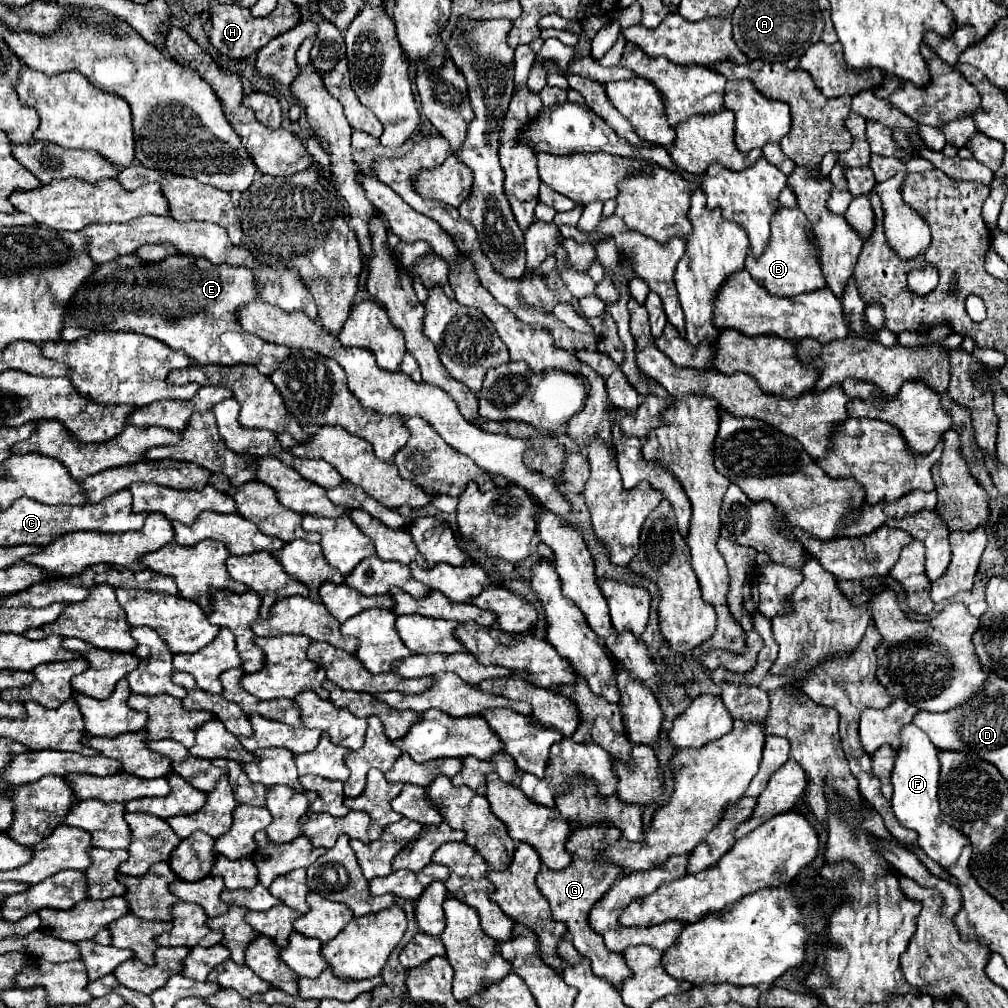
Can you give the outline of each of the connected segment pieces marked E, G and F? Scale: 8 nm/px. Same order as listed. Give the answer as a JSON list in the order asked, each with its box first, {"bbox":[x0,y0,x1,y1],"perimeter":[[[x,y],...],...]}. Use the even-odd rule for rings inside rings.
[{"bbox":[60,254,292,376],"perimeter":[[[126,254],[96,266],[82,288],[68,300],[60,336],[64,342],[74,342],[104,330],[136,332],[156,338],[172,350],[182,350],[196,364],[252,364],[268,376],[292,350],[264,342],[236,326],[232,310],[252,298],[258,298],[258,292],[248,268],[212,266],[184,254],[170,256],[164,262],[144,262],[134,254]]]},{"bbox":[536,822,632,988],"perimeter":[[[602,822],[590,826],[572,826],[572,832],[566,842],[566,850],[572,854],[572,864],[564,870],[548,870],[548,868],[540,870],[540,874],[536,876],[536,886],[540,894],[548,900],[552,916],[568,926],[574,948],[578,950],[580,956],[590,960],[592,972],[608,980],[612,986],[620,988],[620,982],[624,982],[624,978],[630,978],[632,972],[628,970],[628,966],[624,966],[624,958],[612,954],[604,946],[604,940],[588,926],[588,910],[608,892],[608,888],[620,876],[620,868],[616,868],[606,858],[602,858],[608,840],[616,840],[616,838],[620,838],[620,830],[608,824],[602,826]]]},{"bbox":[890,724,968,866],"perimeter":[[[914,724],[902,726],[900,748],[896,752],[896,762],[892,770],[892,786],[894,786],[894,796],[890,800],[892,810],[904,828],[918,832],[918,844],[928,854],[928,858],[932,858],[940,866],[950,866],[950,862],[956,862],[962,848],[968,844],[968,838],[940,818],[938,774],[940,774],[938,750],[932,746],[930,738]]]}]

